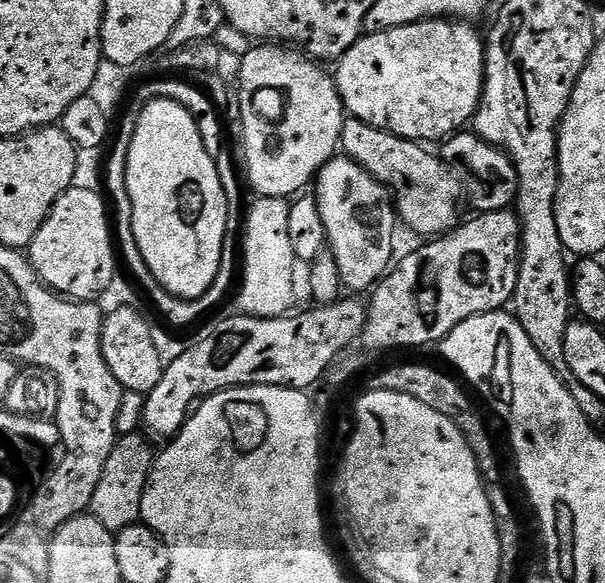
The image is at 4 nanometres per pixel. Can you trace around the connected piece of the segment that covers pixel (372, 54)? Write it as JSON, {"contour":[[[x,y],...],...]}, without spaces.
{"contour":[[[451,19],[418,21],[380,33],[368,33],[355,42],[344,57],[340,57],[333,76],[343,100],[344,110],[350,116],[383,129],[407,141],[431,143],[460,132],[463,125],[474,118],[483,97],[483,75],[487,72],[485,41],[475,30],[476,26]]]}

